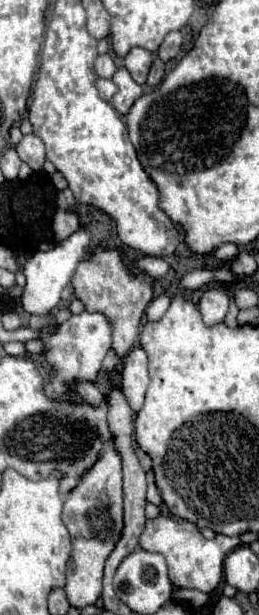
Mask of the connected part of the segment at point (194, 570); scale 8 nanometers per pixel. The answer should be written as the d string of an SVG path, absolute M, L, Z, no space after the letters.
M158 516L154 520L148 520L144 536L140 538L140 546L144 550L158 552L166 558L170 582L176 588L196 588L206 594L210 594L212 590L218 588L218 584L222 580L224 558L240 544L242 544L240 538L230 538L230 536L216 536L214 540L208 540L200 534L196 524L186 522L186 520L166 518L166 516Z

